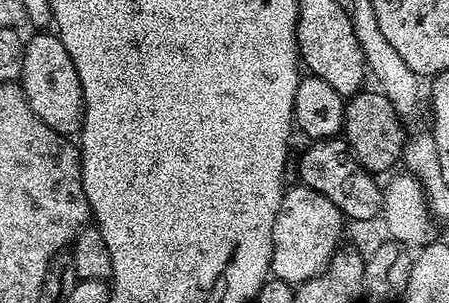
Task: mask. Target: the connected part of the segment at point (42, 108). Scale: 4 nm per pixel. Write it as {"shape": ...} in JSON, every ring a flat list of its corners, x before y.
{"shape":[[36,32,24,44,22,72,18,79,26,100,34,112,54,132,76,136,84,122,84,93,78,80,78,68,74,68,74,60,70,60,70,52,62,44,62,40,52,32]]}

